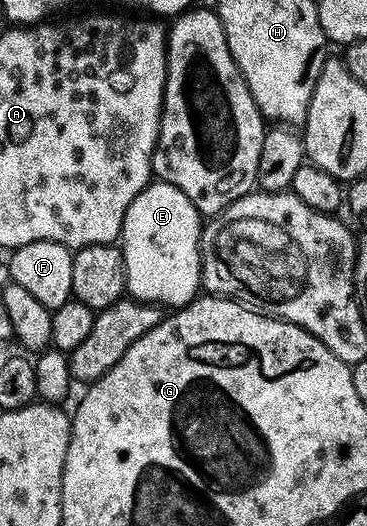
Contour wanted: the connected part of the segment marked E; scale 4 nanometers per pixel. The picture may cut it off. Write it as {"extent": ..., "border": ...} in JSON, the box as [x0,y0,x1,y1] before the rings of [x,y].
{"extent":[120,181,203,309],"border":[[[161,181],[155,182],[142,191],[130,203],[122,222],[120,250],[126,266],[126,291],[129,298],[142,303],[161,305],[166,309],[185,307],[199,294],[202,287],[202,229],[203,216],[198,214],[196,205],[180,193],[180,189]]]}

